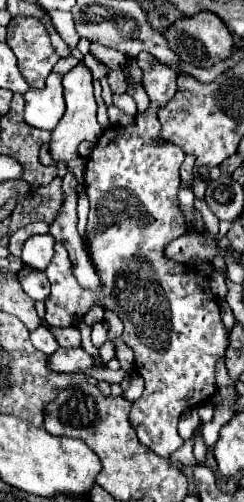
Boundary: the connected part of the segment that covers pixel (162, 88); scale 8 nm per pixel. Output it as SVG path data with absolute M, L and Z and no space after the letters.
M139 54L135 58L143 70L143 88L151 100L149 110L145 114L137 114L135 122L127 128L123 126L111 126L103 132L99 142L93 148L91 158L85 166L85 190L89 194L89 218L87 218L87 242L89 242L89 258L95 266L95 272L99 272L101 288L99 294L95 290L83 290L79 286L77 278L73 276L73 264L69 262L67 250L61 246L61 242L55 242L55 256L51 264L47 266L45 274L51 282L51 294L45 300L47 312L45 320L51 326L73 326L73 320L79 316L85 316L95 302L103 302L105 310L113 310L125 330L123 340L133 348L135 352L135 368L137 374L145 380L145 390L139 400L133 402L129 412L129 422L137 432L139 442L147 446L151 452L155 452L161 458L169 458L181 444L181 436L177 434L177 422L183 410L195 408L203 402L207 402L215 390L215 364L219 358L223 358L227 350L227 328L223 326L219 318L219 304L215 296L211 294L209 276L203 272L183 270L183 264L169 260L163 250L165 246L187 234L187 232L205 232L205 222L199 212L195 212L195 222L187 224L187 218L179 206L177 190L179 190L179 166L185 158L183 150L173 146L171 142L165 142L159 138L159 120L157 110L163 108L173 94L177 92L177 74L165 66L159 64L151 54Z

